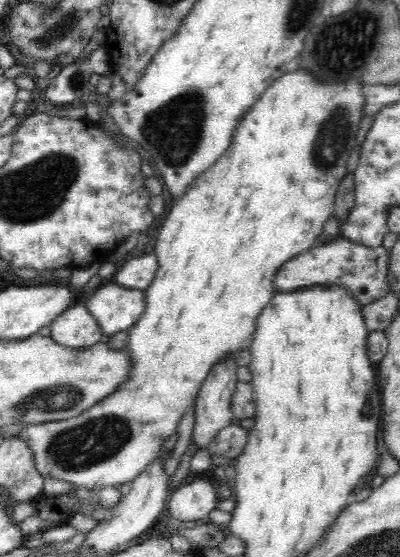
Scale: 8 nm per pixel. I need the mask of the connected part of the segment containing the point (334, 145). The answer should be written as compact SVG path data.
M295 64L291 70L287 70L283 76L277 77L269 88L260 94L259 100L242 116L243 120L237 124L233 132L229 146L223 155L216 160L209 168L206 168L196 179L186 188L184 195L177 197L171 205L171 210L167 214L165 221L159 229L155 250L157 255L157 272L153 282L143 290L145 295L145 310L128 331L128 343L126 352L132 361L132 370L127 377L128 382L124 383L116 392L107 396L101 403L95 404L89 410L74 416L73 418L60 421L51 421L39 424L25 425L19 437L25 441L33 455L35 456L35 467L39 475L44 479L48 475L61 480L66 480L74 484L73 487L81 489L92 489L95 487L117 487L125 482L132 482L153 460L157 460L164 450L163 441L169 438L177 430L183 414L196 403L199 390L205 382L205 377L211 372L211 368L217 362L227 360L229 356L241 352L250 346L253 334L255 334L257 317L269 301L276 294L273 288L273 277L277 269L294 256L309 250L318 245L318 237L323 233L323 227L327 219L332 215L334 202L341 179L347 173L347 160L355 144L357 144L357 132L360 130L361 120L364 118L365 110L365 91L364 86L359 84L359 80L343 84L325 84L317 80L313 74L307 70L295 70Z

